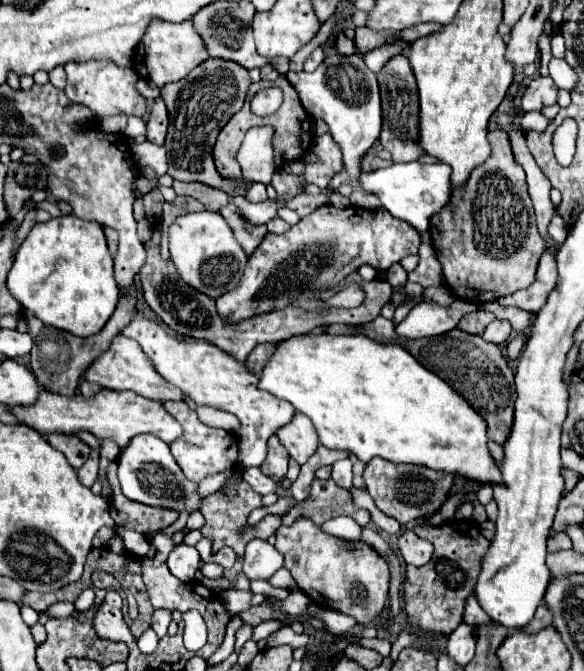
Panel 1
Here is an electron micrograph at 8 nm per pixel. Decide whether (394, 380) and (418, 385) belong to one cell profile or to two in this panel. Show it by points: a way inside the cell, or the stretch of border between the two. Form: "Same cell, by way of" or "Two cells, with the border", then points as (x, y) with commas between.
Same cell, by way of (406, 385)

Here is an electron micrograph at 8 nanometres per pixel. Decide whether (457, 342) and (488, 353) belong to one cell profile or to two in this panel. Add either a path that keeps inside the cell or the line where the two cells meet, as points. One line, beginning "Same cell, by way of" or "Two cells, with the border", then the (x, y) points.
Same cell, by way of (480, 343)

